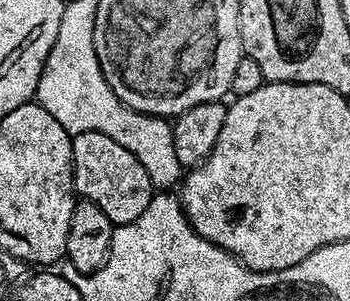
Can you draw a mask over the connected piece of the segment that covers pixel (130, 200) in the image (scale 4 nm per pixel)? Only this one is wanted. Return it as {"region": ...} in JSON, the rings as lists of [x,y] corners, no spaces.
{"region":[[[97,132],[72,136],[72,187],[79,199],[99,206],[113,225],[133,224],[138,214],[150,206],[154,195],[150,174],[146,174],[142,162],[138,162],[126,146],[118,146],[114,138],[106,138],[106,134]]]}

